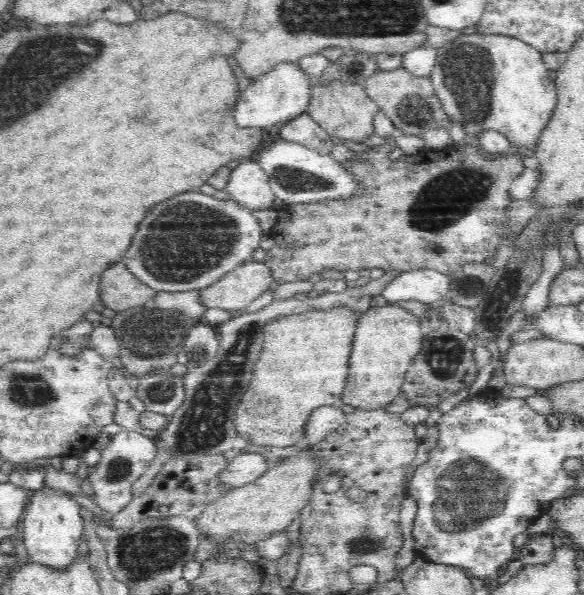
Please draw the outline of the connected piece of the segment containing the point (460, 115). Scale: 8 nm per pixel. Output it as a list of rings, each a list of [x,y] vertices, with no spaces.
[[[483,33],[460,34],[449,45],[436,49],[437,65],[431,71],[431,82],[442,109],[452,122],[464,127],[467,141],[477,142],[482,131],[498,131],[511,141],[515,150],[536,146],[542,131],[548,126],[557,103],[556,84],[550,80],[543,62],[543,53],[535,47],[506,35]]]

